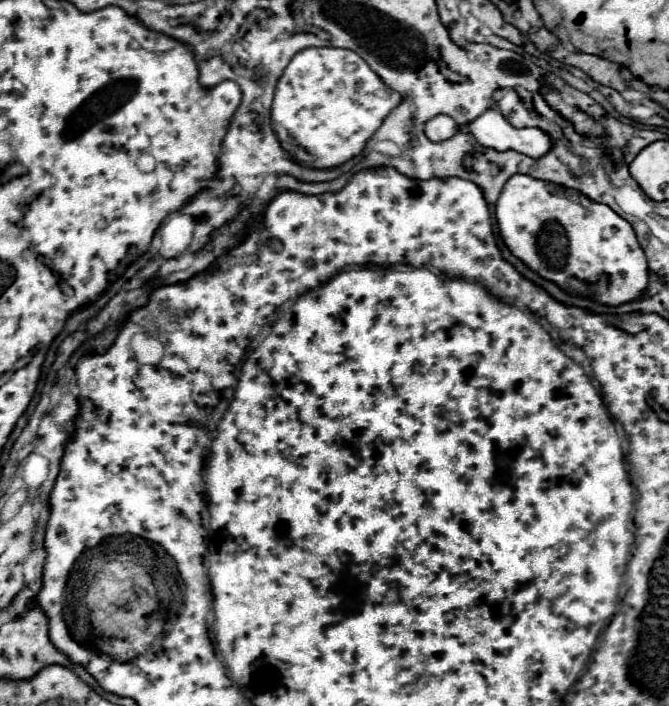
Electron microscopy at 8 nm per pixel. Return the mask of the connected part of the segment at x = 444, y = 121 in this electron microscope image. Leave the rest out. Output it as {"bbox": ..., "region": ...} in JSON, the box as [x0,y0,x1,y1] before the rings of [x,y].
{"bbox":[424,115,457,142],"region":[[[437,115],[425,122],[424,132],[431,142],[443,142],[457,132],[457,124],[447,115]]]}

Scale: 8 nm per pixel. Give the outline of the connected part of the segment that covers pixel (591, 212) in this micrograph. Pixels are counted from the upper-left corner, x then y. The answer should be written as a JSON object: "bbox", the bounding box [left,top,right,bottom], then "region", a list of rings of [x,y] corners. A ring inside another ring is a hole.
{"bbox":[495,174,649,304],"region":[[[515,174],[509,178],[507,186],[503,188],[497,208],[495,208],[499,232],[507,244],[507,248],[517,256],[529,270],[539,274],[541,278],[557,284],[559,288],[567,288],[567,280],[573,276],[583,282],[597,282],[605,272],[613,276],[615,272],[621,274],[621,304],[629,300],[637,300],[641,292],[645,292],[645,284],[649,284],[649,268],[645,252],[641,250],[635,232],[627,220],[617,216],[609,206],[591,202],[577,190],[567,190],[551,182],[535,180],[531,176]]]}

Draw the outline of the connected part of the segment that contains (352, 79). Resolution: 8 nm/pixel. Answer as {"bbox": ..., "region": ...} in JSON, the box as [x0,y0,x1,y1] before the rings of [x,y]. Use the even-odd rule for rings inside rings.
{"bbox":[270,48,399,170],"region":[[[307,48],[299,52],[289,66],[285,68],[287,74],[283,74],[275,88],[270,109],[271,126],[281,138],[281,148],[301,166],[313,166],[319,170],[337,168],[351,158],[359,156],[367,144],[367,140],[377,132],[385,116],[399,104],[399,94],[383,84],[383,80],[367,66],[363,58],[353,54],[351,50],[341,48]],[[313,112],[313,120],[303,122],[305,114]]]}

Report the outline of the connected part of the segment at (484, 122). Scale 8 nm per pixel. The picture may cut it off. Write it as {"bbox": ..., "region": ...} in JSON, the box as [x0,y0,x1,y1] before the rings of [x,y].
{"bbox":[459,106,551,158],"region":[[[497,106],[489,108],[485,114],[473,122],[459,128],[469,132],[481,146],[495,148],[499,152],[515,150],[531,158],[541,158],[551,148],[551,138],[539,128],[513,128],[499,112]]]}

